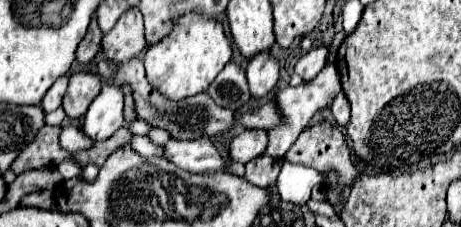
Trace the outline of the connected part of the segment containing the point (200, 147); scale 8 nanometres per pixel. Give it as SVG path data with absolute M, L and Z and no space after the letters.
M201 137L199 141L173 141L171 139L163 145L163 157L191 173L203 173L203 171L215 169L215 171L229 171L239 177L245 175L243 163L229 161L229 167L225 167L225 161L221 159L219 151L213 147L209 137Z

